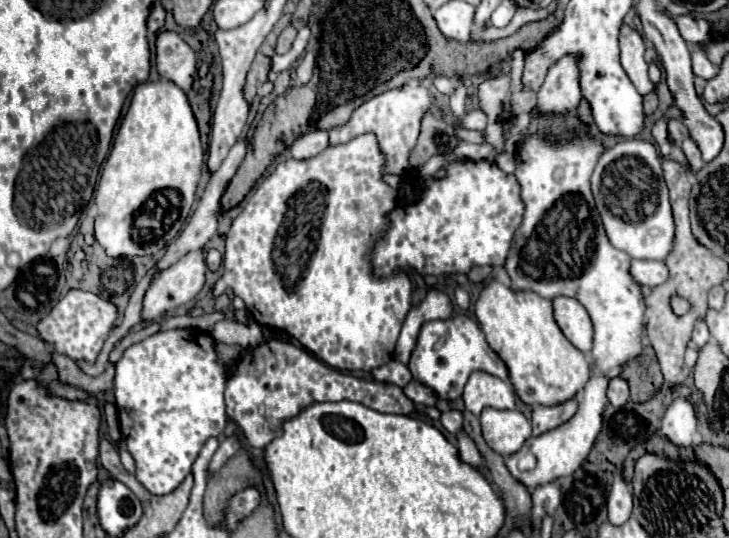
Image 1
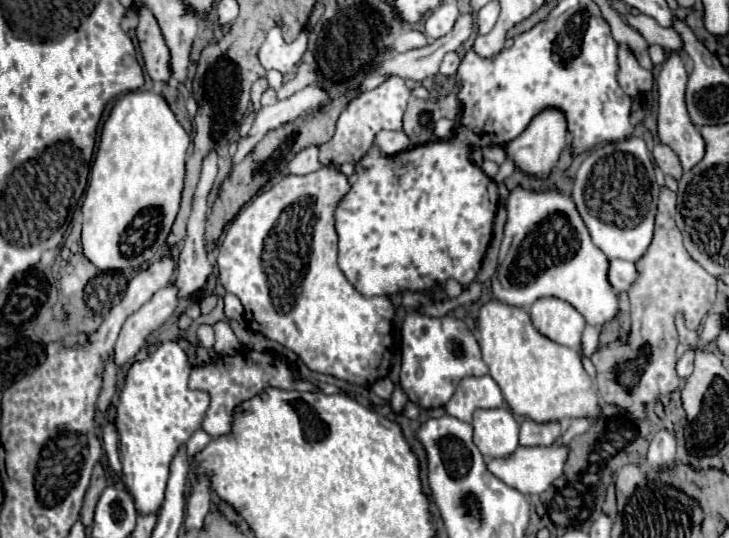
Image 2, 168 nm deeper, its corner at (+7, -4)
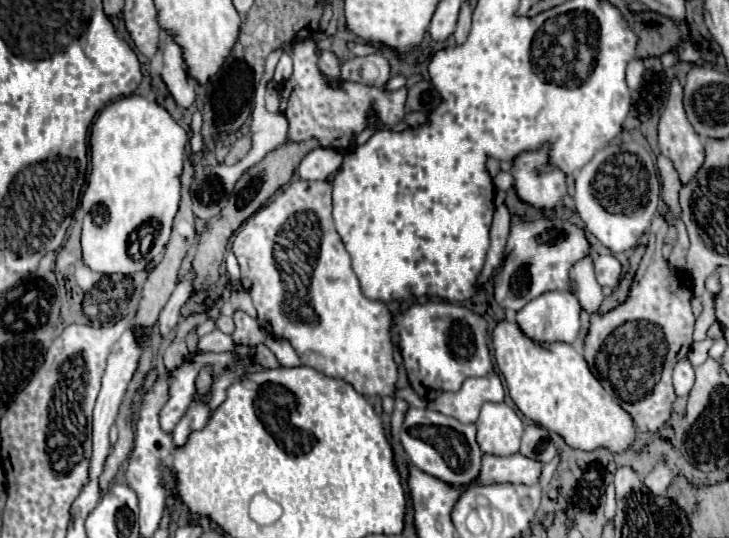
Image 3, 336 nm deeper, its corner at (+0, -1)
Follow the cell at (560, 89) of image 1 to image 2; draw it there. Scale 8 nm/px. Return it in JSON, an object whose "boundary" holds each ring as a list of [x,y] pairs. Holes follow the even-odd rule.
{"boundary":[[[545,109],[543,113],[533,117],[529,127],[517,139],[513,139],[511,143],[505,145],[505,153],[519,171],[523,171],[535,179],[545,179],[551,173],[551,169],[557,165],[557,159],[565,147],[567,147],[565,115],[557,109]]]}

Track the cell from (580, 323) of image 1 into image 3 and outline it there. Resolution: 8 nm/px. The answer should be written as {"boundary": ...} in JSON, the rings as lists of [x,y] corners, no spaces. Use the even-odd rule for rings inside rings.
{"boundary":[[[554,290],[554,292],[546,292],[542,296],[530,300],[526,304],[526,308],[522,308],[516,314],[516,322],[520,324],[522,332],[526,332],[526,336],[530,336],[532,340],[574,344],[574,340],[578,338],[578,332],[580,332],[580,312],[582,312],[582,306],[572,292]]]}

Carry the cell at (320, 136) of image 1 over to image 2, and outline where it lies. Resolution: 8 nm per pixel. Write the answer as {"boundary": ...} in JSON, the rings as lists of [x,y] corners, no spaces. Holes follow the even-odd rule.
{"boundary":[[[307,147],[303,151],[299,151],[293,161],[289,163],[289,171],[293,175],[307,175],[311,171],[319,171],[321,163],[317,159],[317,147]]]}

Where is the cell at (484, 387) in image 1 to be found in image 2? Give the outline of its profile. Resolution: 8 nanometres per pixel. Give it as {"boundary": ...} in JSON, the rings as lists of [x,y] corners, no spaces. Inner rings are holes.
{"boundary":[[[491,375],[467,377],[459,383],[455,395],[445,405],[445,411],[447,415],[453,415],[459,421],[469,423],[473,409],[495,409],[503,403],[503,393]]]}

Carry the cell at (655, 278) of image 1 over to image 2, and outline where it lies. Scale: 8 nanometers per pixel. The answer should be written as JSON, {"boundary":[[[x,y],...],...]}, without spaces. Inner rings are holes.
{"boundary":[[[611,259],[607,279],[615,291],[627,291],[633,285],[633,281],[637,279],[635,263],[623,261],[623,259]]]}

